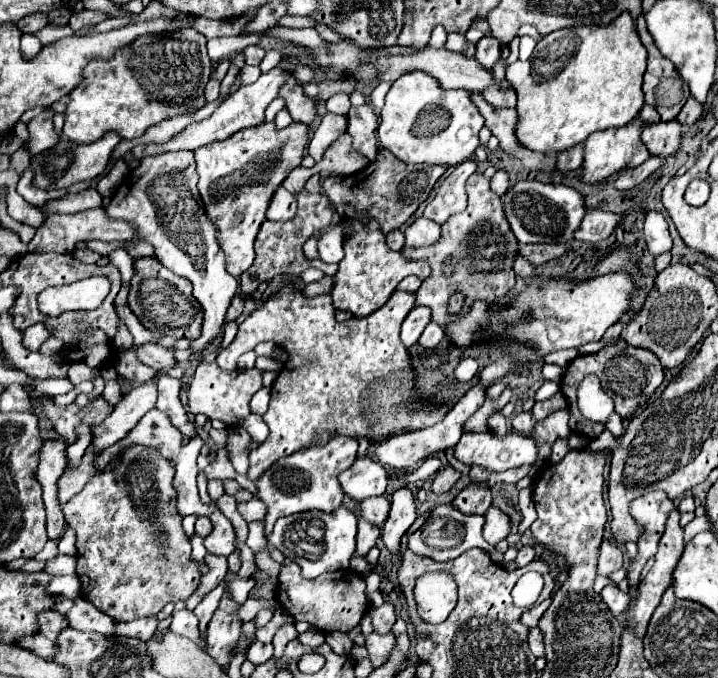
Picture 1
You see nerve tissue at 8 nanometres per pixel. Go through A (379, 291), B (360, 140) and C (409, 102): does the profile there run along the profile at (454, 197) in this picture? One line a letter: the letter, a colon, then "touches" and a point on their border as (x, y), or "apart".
A: apart
B: apart
C: touches (462, 161)

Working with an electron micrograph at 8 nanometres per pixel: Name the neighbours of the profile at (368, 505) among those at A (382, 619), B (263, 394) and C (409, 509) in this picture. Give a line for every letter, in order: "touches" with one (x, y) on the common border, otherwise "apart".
A: apart
B: apart
C: touches (387, 514)

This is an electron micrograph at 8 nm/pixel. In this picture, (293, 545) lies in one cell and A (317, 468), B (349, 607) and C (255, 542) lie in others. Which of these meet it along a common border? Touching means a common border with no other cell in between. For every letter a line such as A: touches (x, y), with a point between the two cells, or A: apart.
A: touches (304, 512)
B: touches (318, 575)
C: touches (266, 541)

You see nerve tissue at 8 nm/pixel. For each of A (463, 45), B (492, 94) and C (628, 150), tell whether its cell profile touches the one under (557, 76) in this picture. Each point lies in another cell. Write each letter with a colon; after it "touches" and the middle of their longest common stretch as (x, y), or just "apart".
A: apart
B: touches (516, 96)
C: touches (610, 127)

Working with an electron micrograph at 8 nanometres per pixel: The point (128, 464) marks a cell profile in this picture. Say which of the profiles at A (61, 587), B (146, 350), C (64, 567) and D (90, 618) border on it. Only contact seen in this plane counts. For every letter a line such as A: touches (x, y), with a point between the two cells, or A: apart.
A: touches (80, 584)
B: apart
C: touches (77, 565)
D: touches (99, 608)

